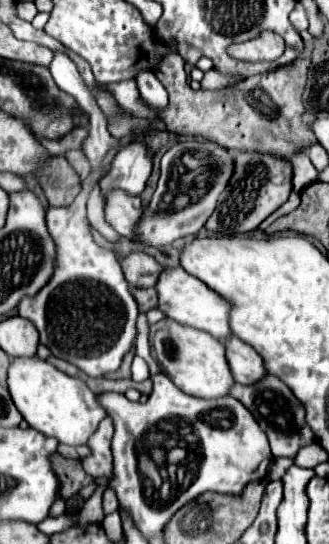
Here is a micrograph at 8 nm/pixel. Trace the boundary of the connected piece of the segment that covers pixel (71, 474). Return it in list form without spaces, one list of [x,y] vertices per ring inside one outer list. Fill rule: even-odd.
[[[55,453],[50,456],[52,468],[58,474],[58,478],[62,480],[62,490],[60,490],[60,498],[70,498],[74,494],[78,494],[84,486],[88,486],[92,480],[92,476],[86,476],[84,482],[84,468],[80,464],[80,460],[72,460],[72,458],[64,458],[60,454]]]

